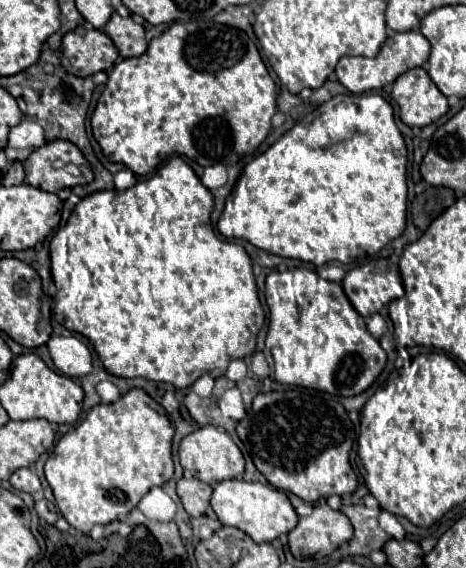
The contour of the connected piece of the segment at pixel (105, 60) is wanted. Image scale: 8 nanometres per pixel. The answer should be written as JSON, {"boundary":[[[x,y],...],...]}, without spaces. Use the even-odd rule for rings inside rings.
{"boundary":[[[80,25],[62,39],[62,67],[72,75],[90,77],[114,65],[116,57],[112,39],[90,25]]]}

